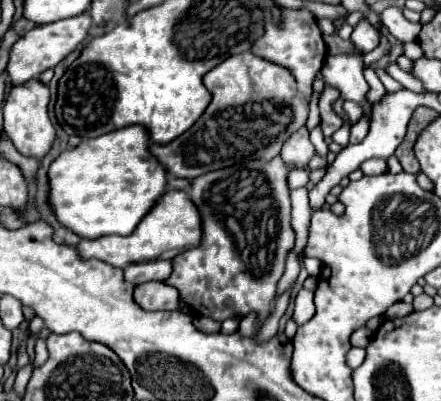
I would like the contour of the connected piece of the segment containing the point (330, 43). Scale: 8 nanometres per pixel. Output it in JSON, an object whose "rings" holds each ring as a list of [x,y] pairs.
{"rings":[[[338,34],[323,36],[327,46],[328,55],[361,54],[350,40],[343,40]]]}

